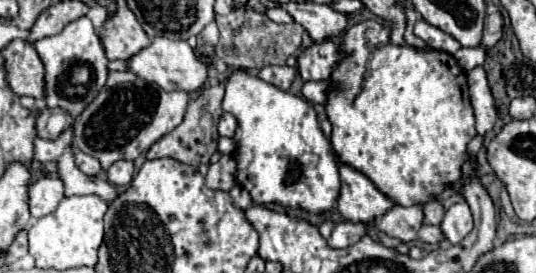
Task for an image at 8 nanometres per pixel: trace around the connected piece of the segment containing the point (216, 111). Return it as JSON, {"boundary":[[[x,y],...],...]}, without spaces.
{"boundary":[[[224,83],[208,85],[202,89],[202,93],[196,97],[196,101],[190,101],[184,121],[170,133],[166,133],[158,143],[154,143],[146,159],[176,159],[186,165],[198,165],[198,163],[210,163],[212,155],[216,153],[216,141],[218,141],[218,119],[222,115],[222,97],[224,97]]]}

